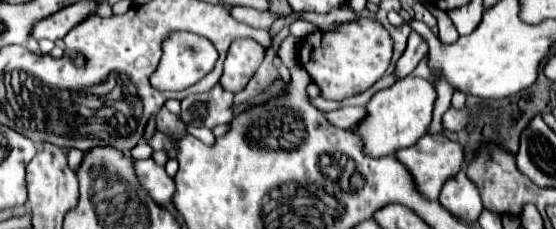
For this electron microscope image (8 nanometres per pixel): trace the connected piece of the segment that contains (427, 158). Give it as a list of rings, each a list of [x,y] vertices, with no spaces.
[[[428,132],[414,146],[398,150],[396,156],[398,160],[402,160],[402,164],[406,164],[406,168],[410,168],[410,174],[414,176],[414,184],[418,184],[418,190],[422,192],[422,196],[426,196],[426,200],[436,200],[442,184],[454,172],[458,172],[464,162],[462,144],[448,140],[444,134],[428,134]]]

